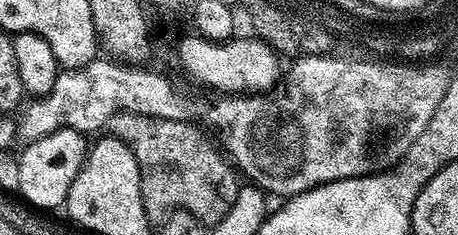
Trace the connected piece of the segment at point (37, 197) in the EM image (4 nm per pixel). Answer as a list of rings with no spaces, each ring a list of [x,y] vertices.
[[[63,127],[57,131],[44,133],[40,139],[27,144],[24,152],[18,155],[18,176],[20,175],[20,191],[29,199],[33,208],[60,207],[68,201],[70,185],[74,177],[78,177],[84,165],[86,154],[85,136],[81,132]]]

